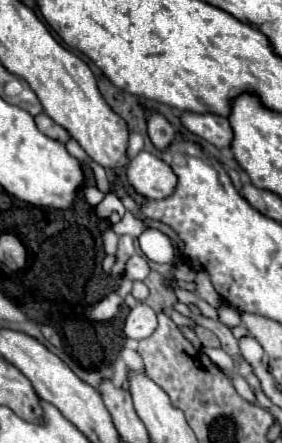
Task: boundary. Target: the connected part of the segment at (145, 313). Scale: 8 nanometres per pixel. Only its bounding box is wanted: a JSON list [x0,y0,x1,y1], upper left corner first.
[124,303,156,339]

